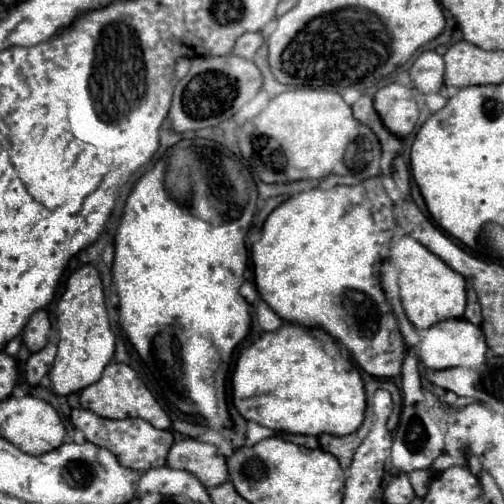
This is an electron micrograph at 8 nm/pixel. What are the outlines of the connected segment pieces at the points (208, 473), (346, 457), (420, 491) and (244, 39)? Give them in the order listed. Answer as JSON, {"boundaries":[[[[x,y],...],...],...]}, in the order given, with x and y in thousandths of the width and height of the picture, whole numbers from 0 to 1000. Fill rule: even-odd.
{"boundaries":[[[[357,871],[337,887],[329,919],[345,931],[377,935],[405,958],[405,966],[429,966],[452,950],[448,907],[417,879]]],[[[722,843],[710,851],[710,867],[702,863],[687,863],[687,867],[663,867],[663,863],[639,863],[635,867],[635,887],[659,903],[671,907],[679,927],[690,927],[698,919],[702,895],[706,887],[718,879],[722,871]]],[[[853,931],[817,935],[817,938],[810,938],[810,946],[813,946],[813,958],[817,958],[825,982],[829,982],[829,986],[841,986],[841,982],[849,978],[853,958],[857,958],[857,935],[853,935]]],[[[484,65],[480,73],[468,77],[464,85],[464,109],[480,113],[480,117],[500,117],[508,97],[520,89],[520,65]]]]}

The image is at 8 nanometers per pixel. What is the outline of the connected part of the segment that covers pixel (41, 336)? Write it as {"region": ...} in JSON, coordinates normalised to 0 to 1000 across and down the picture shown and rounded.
{"region":[[[71,617],[71,625],[63,625],[63,633],[56,637],[56,645],[48,649],[48,661],[44,661],[44,673],[48,673],[52,688],[60,692],[60,700],[71,700],[91,688],[99,653],[103,653],[103,645],[95,633],[95,621]]]}

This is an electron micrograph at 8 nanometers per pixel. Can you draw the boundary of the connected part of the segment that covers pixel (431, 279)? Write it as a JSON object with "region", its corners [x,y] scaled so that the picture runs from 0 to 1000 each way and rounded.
{"region":[[[813,466],[798,470],[778,490],[778,518],[790,530],[790,562],[794,562],[794,593],[798,609],[829,653],[849,653],[885,633],[913,633],[921,629],[925,613],[925,562],[921,550],[897,538],[869,506],[849,498]]]}

